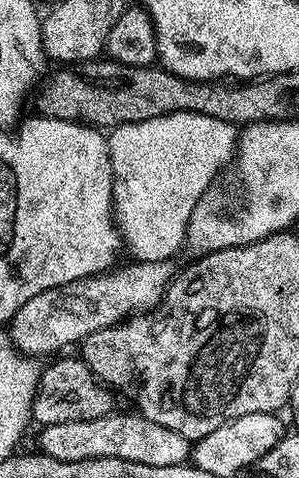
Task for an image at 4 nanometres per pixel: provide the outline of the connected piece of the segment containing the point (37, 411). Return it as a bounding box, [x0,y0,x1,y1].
[32,356,114,428]

